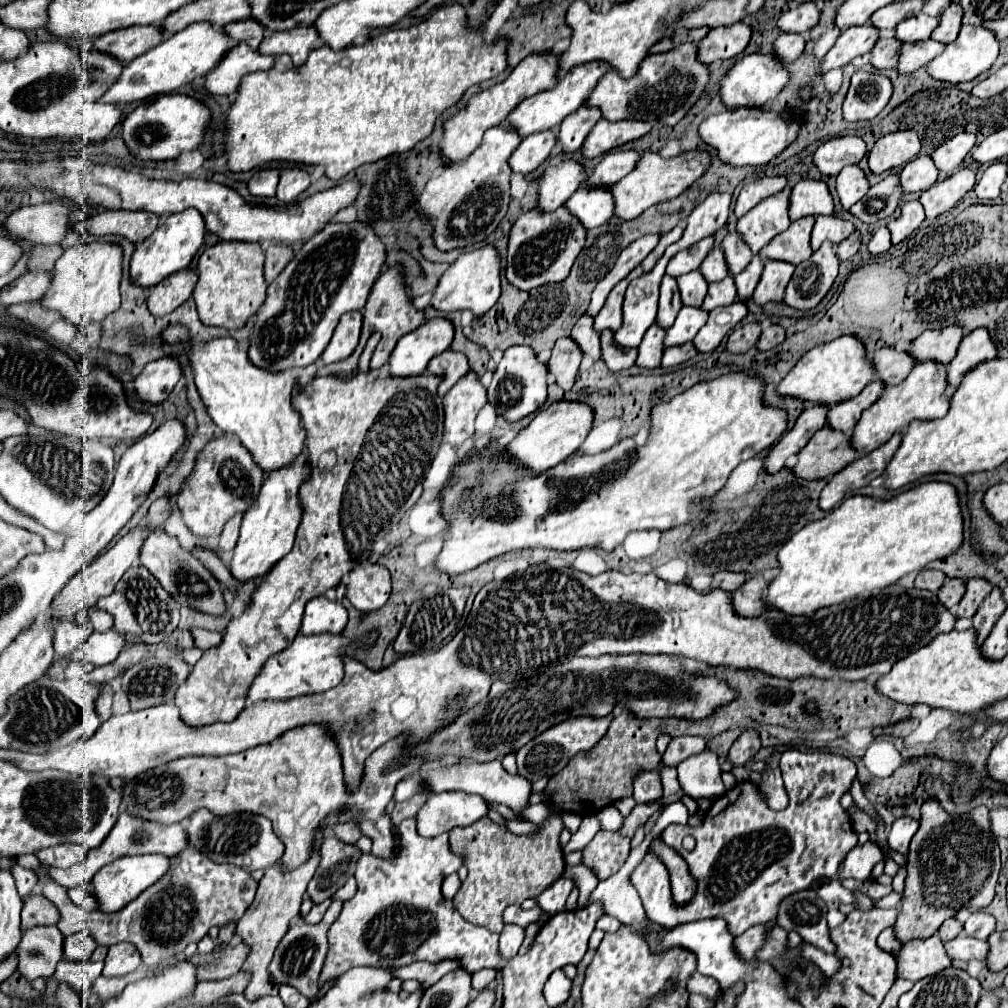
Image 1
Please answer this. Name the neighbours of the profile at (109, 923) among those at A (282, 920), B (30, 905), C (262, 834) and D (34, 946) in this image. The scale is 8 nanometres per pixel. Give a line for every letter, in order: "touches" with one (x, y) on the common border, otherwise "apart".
A: touches (251, 903)
B: touches (52, 903)
C: touches (217, 861)
D: touches (60, 930)

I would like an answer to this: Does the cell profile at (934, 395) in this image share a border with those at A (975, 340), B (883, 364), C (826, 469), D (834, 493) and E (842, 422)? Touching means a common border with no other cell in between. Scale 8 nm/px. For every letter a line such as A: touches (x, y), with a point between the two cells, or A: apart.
A: touches (947, 378)
B: touches (904, 378)
C: touches (852, 445)
D: touches (879, 445)
E: touches (865, 409)

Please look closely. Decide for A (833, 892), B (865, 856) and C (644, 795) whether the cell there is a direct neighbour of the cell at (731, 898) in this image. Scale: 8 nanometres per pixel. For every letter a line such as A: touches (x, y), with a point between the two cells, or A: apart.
A: touches (823, 880)
B: touches (847, 852)
C: apart

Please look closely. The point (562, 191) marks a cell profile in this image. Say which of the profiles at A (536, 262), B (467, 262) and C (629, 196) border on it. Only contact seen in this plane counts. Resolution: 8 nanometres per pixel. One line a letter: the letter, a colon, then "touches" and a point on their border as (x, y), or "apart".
A: touches (549, 210)
B: apart
C: apart

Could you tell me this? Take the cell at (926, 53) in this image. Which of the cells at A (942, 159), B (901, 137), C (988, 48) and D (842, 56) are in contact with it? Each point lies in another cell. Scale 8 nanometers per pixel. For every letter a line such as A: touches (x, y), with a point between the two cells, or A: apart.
A: apart
B: apart
C: touches (936, 56)
D: apart

